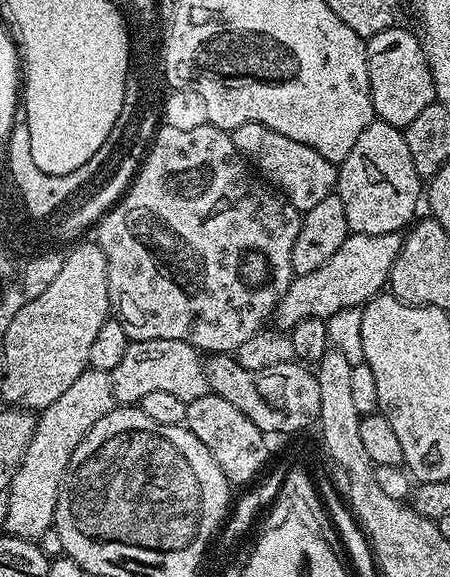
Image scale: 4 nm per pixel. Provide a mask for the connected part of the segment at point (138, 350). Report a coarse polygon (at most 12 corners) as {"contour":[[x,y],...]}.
{"contour":[[132,341],[110,375],[123,407],[153,391],[186,402],[209,391],[200,350]]}

